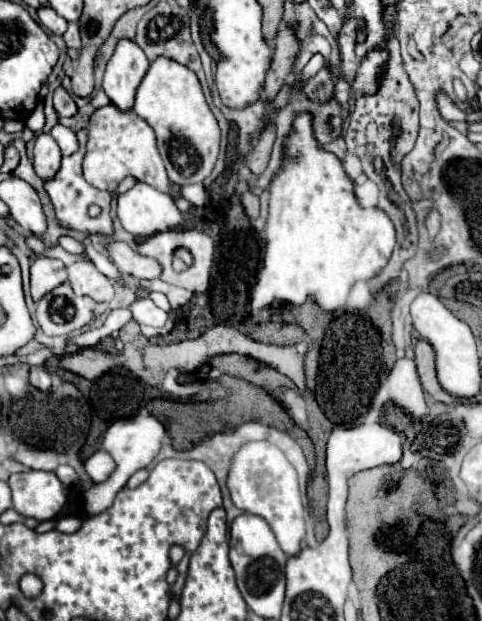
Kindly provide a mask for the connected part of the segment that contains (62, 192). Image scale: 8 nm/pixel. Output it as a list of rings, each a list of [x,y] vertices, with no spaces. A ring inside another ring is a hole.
[[[87,129],[79,130],[76,133],[79,148],[75,154],[67,156],[61,160],[61,168],[59,172],[51,178],[45,180],[45,190],[51,198],[51,204],[55,208],[55,216],[57,222],[65,228],[65,230],[79,230],[85,234],[99,234],[99,236],[111,236],[113,234],[113,220],[111,220],[111,194],[93,188],[91,184],[85,182],[83,172],[81,172],[81,162],[83,162],[86,153]],[[97,204],[101,206],[101,214],[97,218],[89,216],[89,206]]]

